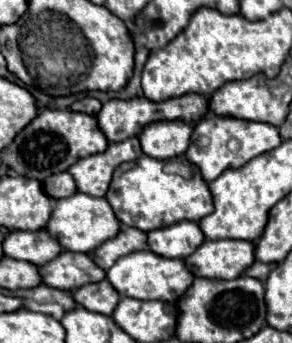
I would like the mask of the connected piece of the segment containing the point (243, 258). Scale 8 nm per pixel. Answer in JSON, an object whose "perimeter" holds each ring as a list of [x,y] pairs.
{"perimeter":[[[205,240],[185,258],[185,266],[193,276],[215,280],[233,280],[253,262],[255,246],[245,240]]]}

